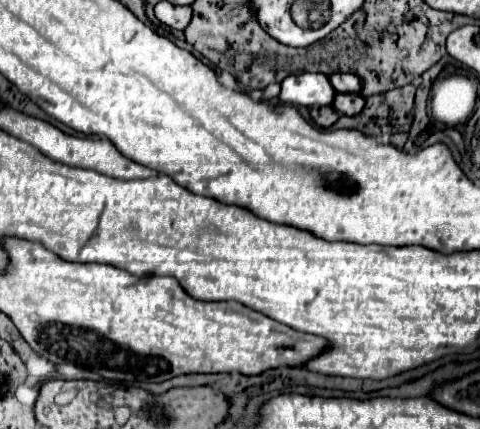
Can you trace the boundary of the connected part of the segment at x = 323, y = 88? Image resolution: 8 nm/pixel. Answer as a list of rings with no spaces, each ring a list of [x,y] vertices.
[[[299,74],[287,76],[281,82],[281,102],[293,106],[329,106],[335,98],[335,90],[325,74]]]

